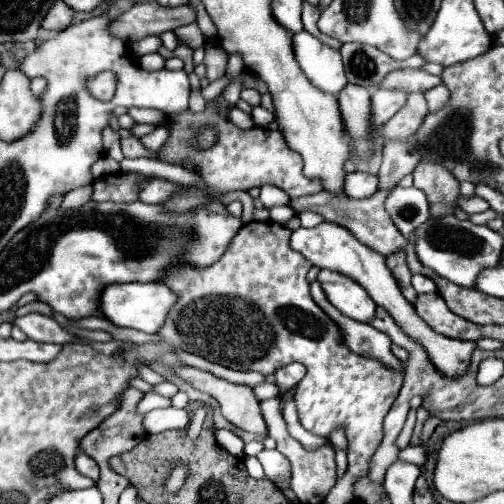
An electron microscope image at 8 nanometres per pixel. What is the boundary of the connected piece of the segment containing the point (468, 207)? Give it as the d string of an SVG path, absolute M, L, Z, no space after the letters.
M473 196L473 198L469 198L469 200L461 198L461 200L459 200L459 208L465 210L467 214L475 214L475 212L485 212L485 210L489 210L489 204L487 204L483 198Z

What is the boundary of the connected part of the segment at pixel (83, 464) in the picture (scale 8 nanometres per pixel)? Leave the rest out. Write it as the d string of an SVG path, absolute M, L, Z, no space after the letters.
M79 452L77 458L75 458L75 466L77 466L77 470L79 470L83 476L89 476L89 478L95 480L95 482L99 480L99 466L97 466L97 462L91 460L87 454Z

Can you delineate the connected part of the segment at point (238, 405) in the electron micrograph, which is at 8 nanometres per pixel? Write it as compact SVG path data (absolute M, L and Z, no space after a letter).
M191 366L175 368L175 372L193 388L211 394L219 402L221 412L233 426L253 432L257 436L267 436L267 426L259 410L259 400L255 398L249 386L231 384L227 380L213 376L211 372L191 368Z

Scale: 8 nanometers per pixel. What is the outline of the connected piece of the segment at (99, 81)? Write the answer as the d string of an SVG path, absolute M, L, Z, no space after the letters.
M103 72L101 76L93 78L89 82L89 92L101 100L109 100L111 96L114 96L116 90L117 79L110 72Z

